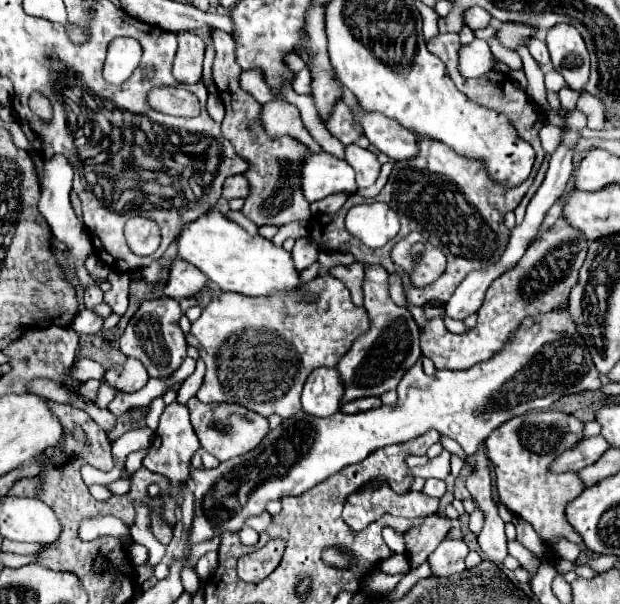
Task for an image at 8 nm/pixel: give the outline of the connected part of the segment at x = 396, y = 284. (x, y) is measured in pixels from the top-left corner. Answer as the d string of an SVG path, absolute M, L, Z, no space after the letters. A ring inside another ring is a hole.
M390 276L390 296L392 296L392 300L394 300L398 306L404 306L404 304L406 304L402 284L400 284L400 280L398 280L396 276Z

